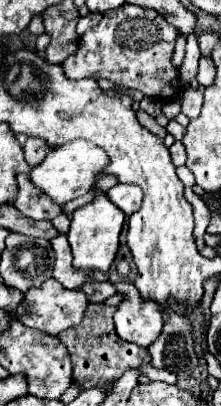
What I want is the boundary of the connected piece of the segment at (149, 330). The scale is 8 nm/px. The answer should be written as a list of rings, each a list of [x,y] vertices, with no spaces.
[[[119,281],[114,285],[119,291],[126,292],[124,302],[118,306],[114,314],[116,334],[122,340],[134,342],[142,348],[150,346],[162,332],[162,310],[152,302],[144,302],[136,288],[128,281]]]

